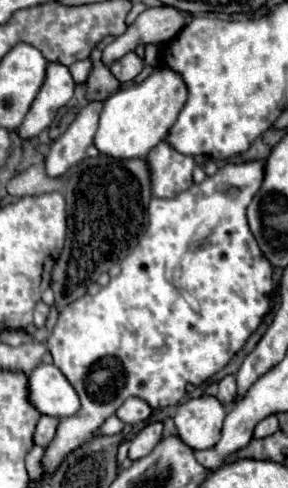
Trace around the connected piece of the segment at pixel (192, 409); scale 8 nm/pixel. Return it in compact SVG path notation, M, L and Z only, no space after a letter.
M202 394L178 406L174 424L180 440L192 450L212 448L220 440L226 410L216 396Z

